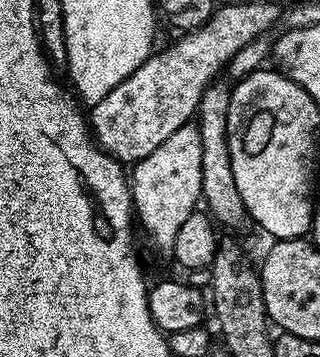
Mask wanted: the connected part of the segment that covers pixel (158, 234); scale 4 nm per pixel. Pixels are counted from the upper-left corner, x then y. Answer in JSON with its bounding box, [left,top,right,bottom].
[130,122,202,257]

